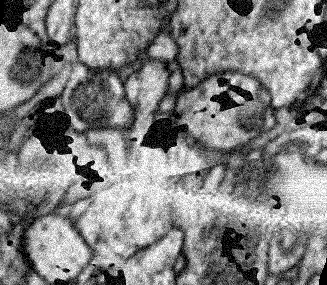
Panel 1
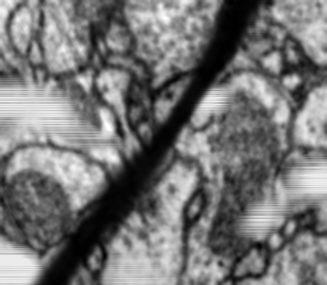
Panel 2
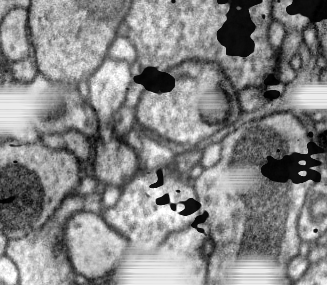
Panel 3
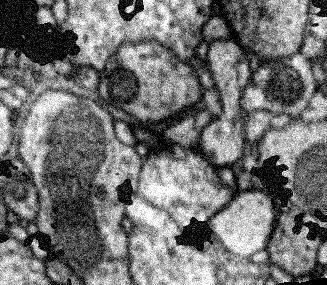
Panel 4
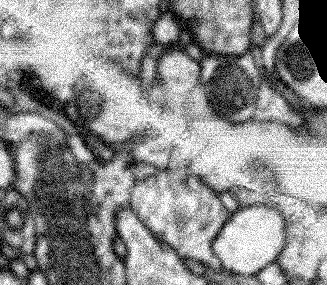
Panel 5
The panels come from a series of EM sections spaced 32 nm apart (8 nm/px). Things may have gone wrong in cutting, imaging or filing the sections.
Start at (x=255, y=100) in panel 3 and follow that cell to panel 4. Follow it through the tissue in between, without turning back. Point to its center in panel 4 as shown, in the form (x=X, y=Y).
(x=86, y=76)

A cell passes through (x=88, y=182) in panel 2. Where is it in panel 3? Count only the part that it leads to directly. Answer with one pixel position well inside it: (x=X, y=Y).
(x=24, y=183)

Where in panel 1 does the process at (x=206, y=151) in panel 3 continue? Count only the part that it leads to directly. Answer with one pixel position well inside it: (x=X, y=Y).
(x=214, y=175)

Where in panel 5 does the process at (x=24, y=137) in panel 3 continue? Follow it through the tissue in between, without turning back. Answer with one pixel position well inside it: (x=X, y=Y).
(x=274, y=106)

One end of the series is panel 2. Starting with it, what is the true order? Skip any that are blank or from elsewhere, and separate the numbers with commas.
2, 5, 1, 4, 3

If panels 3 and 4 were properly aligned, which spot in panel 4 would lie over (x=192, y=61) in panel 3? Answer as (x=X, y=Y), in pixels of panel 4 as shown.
(x=145, y=39)

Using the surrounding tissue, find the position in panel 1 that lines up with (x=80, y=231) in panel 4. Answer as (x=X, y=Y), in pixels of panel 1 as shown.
(x=222, y=277)

